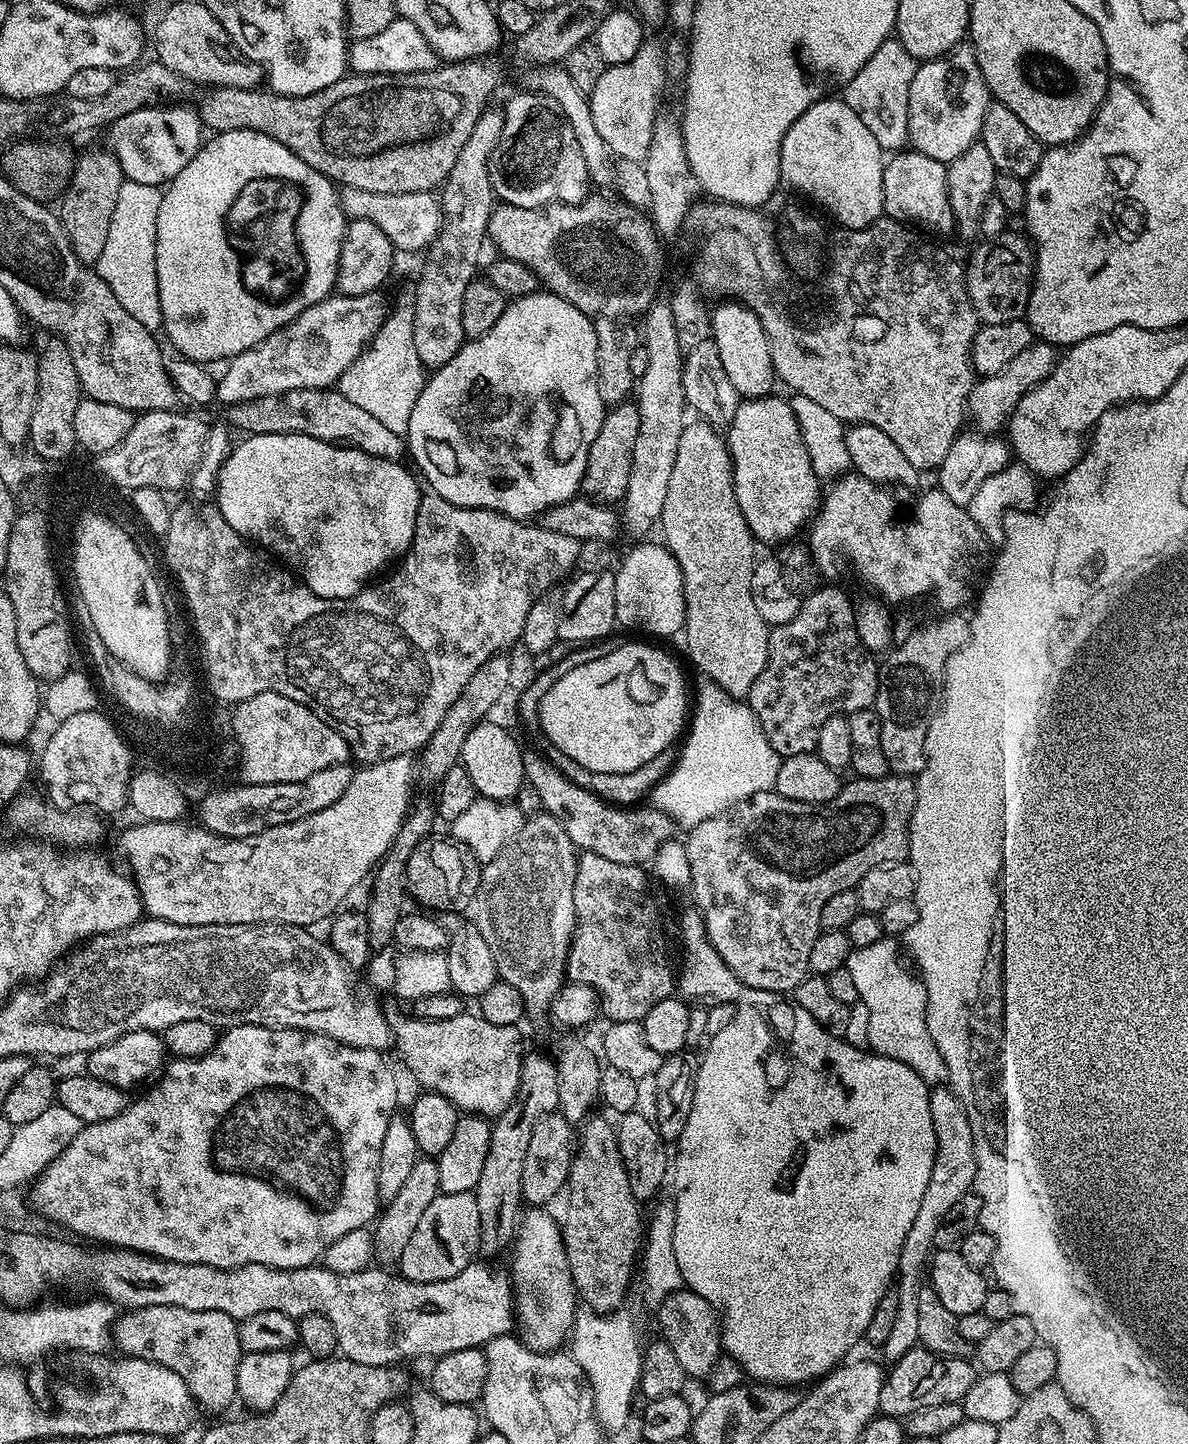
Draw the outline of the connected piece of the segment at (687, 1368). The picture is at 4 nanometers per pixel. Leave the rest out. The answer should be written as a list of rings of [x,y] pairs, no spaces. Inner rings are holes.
[[[679,1290],[670,1293],[659,1301],[659,1335],[674,1350],[682,1370],[690,1378],[710,1377],[717,1371],[719,1356],[722,1353],[722,1329],[716,1308],[706,1298],[691,1290]]]

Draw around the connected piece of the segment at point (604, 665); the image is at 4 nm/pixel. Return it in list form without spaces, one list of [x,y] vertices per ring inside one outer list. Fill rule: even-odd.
[[[624,644],[621,648],[612,648],[609,652],[593,655],[590,662],[585,662],[582,666],[574,666],[574,670],[569,670],[546,690],[546,694],[540,703],[538,713],[538,725],[544,731],[544,736],[557,748],[559,755],[563,759],[577,763],[583,768],[585,773],[597,772],[598,774],[626,774],[638,770],[638,766],[646,766],[650,758],[658,758],[658,754],[669,751],[673,746],[672,743],[681,739],[682,733],[686,728],[686,717],[690,712],[690,688],[684,685],[684,672],[663,652],[660,648],[655,648],[652,644]]]

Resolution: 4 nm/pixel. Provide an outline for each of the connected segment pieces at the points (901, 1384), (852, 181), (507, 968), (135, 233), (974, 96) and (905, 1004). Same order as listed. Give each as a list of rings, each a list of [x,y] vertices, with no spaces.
[[[913,1346],[909,1352],[901,1354],[900,1361],[889,1372],[887,1369],[880,1385],[879,1411],[885,1416],[909,1418],[930,1406],[961,1403],[978,1377],[978,1372],[968,1363],[969,1361],[962,1356],[939,1356],[929,1348]]]
[[[825,98],[810,106],[780,141],[783,183],[821,204],[841,229],[870,227],[884,216],[882,178],[886,153],[843,98]]]
[[[537,811],[537,816],[529,815],[520,825],[520,832],[511,844],[500,849],[499,854],[487,861],[480,869],[480,885],[476,891],[476,899],[472,901],[470,909],[471,923],[478,926],[478,934],[486,938],[486,946],[490,946],[490,954],[494,954],[496,974],[504,982],[521,982],[520,980],[560,980],[565,979],[568,970],[568,951],[572,945],[572,935],[576,929],[576,915],[574,914],[574,878],[576,877],[577,849],[570,842],[570,834],[562,830],[562,822],[558,822],[547,812]]]
[[[124,179],[122,190],[118,190],[118,203],[114,205],[114,214],[110,218],[110,230],[106,237],[106,246],[102,258],[95,264],[96,273],[114,290],[114,298],[137,322],[142,322],[146,330],[154,334],[164,327],[164,307],[158,296],[158,270],[156,269],[156,231],[158,230],[158,210],[162,210],[163,191],[157,185],[146,182],[134,182]]]
[[[957,46],[947,56],[925,60],[910,82],[908,139],[917,152],[947,165],[962,150],[977,143],[990,103],[990,93],[982,78],[976,53],[968,46]]]
[[[892,938],[852,949],[846,973],[848,972],[849,978],[852,979],[852,988],[860,995],[860,1000],[864,1003],[864,1012],[868,1015],[867,1047],[877,1056],[894,1058],[910,1066],[910,1070],[921,1076],[927,1085],[943,1085],[948,1079],[948,1071],[939,1044],[934,1042],[934,1038],[930,1038],[930,997],[924,981],[909,967],[906,960],[904,965],[903,959],[905,960],[905,957],[902,955],[901,945]]]

